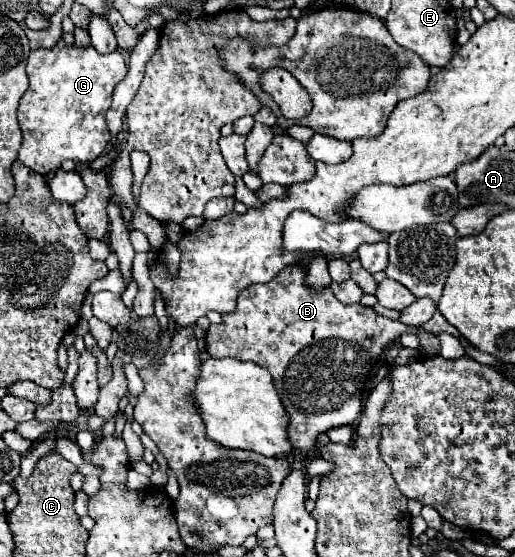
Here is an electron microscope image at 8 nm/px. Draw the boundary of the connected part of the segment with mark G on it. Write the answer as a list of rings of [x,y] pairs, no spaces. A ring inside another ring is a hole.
[[[60,40],[50,50],[30,52],[26,64],[30,86],[20,98],[20,106],[18,106],[18,124],[22,128],[22,138],[24,138],[18,152],[18,160],[42,176],[56,170],[64,160],[74,160],[74,162],[96,160],[104,152],[106,144],[110,144],[112,140],[108,134],[104,114],[112,104],[112,90],[126,76],[126,70],[128,70],[126,60],[118,50],[114,54],[98,54],[92,46],[88,48],[66,46]]]

